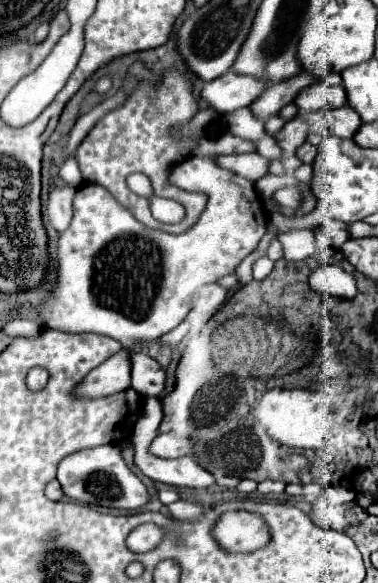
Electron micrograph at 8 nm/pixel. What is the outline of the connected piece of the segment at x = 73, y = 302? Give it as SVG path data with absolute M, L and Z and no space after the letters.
M216 155L190 157L176 165L170 177L170 181L180 189L202 191L208 195L208 205L198 221L178 235L142 227L142 223L126 207L116 203L116 199L100 185L88 183L76 191L72 223L60 235L58 243L58 283L38 307L38 313L44 317L48 327L66 333L104 333L118 339L122 347L132 349L136 343L158 339L180 325L192 307L192 295L196 295L204 283L232 275L242 259L256 249L258 241L266 233L268 215L262 209L250 179L220 167L216 163Z

